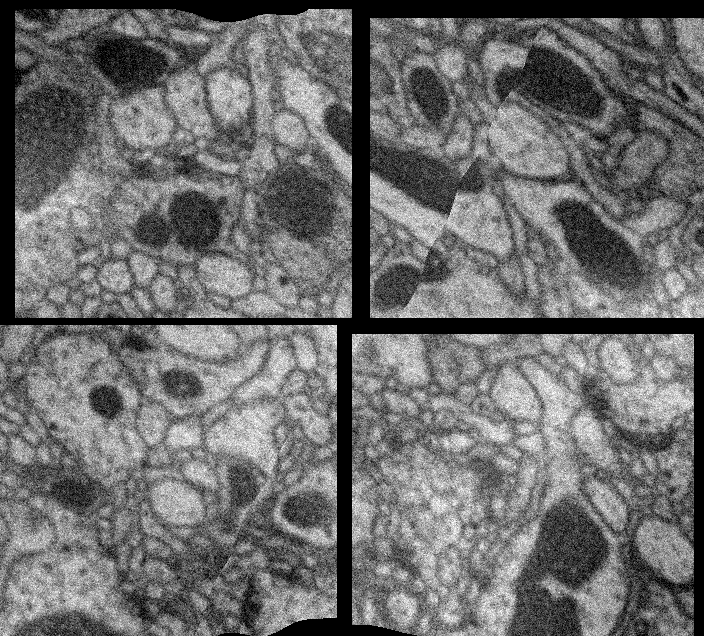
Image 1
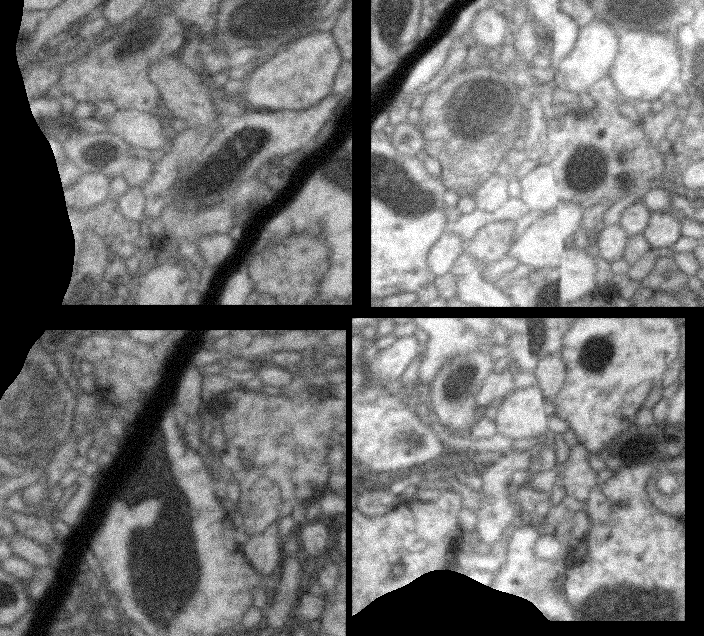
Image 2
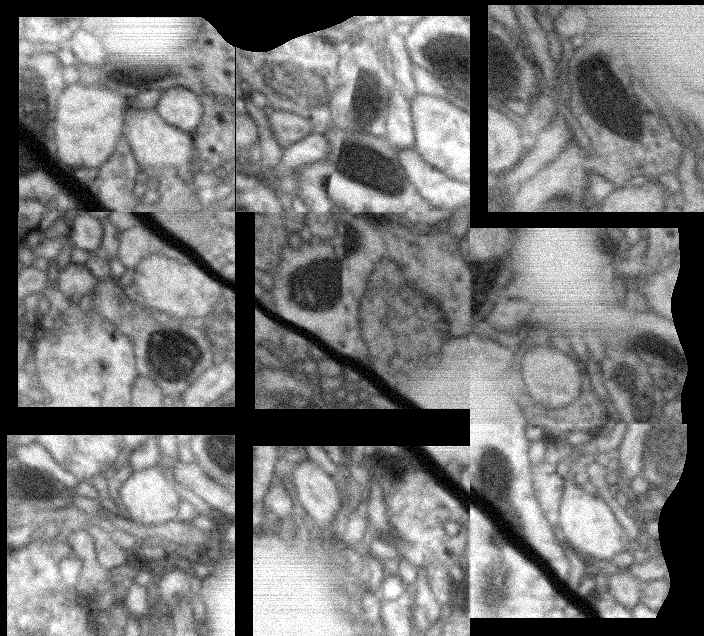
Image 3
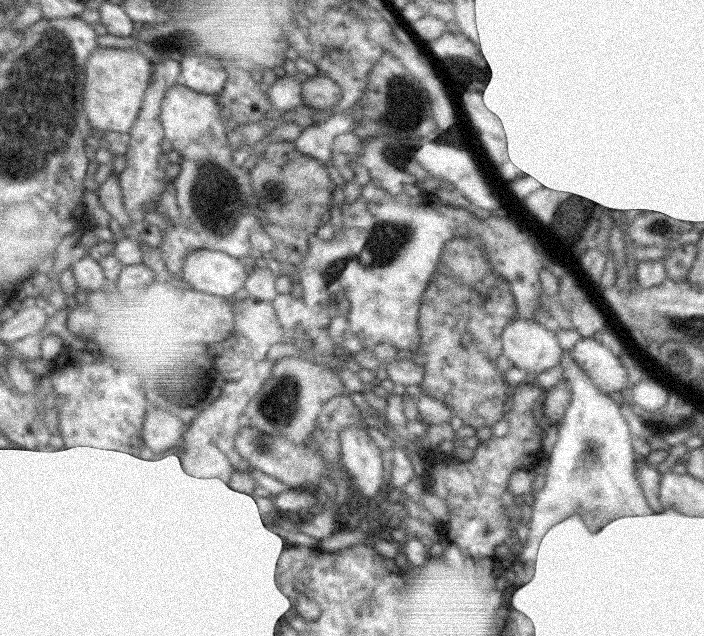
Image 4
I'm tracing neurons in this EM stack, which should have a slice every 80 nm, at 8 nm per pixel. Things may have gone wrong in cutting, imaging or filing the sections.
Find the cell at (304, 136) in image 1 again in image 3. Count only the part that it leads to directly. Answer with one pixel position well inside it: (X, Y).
(240, 133)

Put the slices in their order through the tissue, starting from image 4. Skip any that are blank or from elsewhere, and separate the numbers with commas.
4, 3, 2, 1

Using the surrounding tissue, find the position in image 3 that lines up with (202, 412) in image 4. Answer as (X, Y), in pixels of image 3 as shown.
(185, 386)

